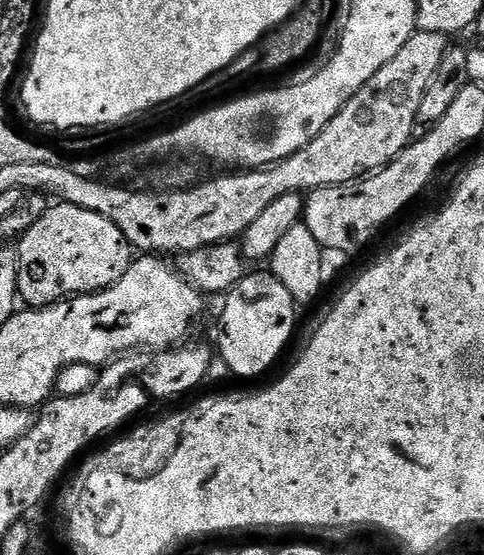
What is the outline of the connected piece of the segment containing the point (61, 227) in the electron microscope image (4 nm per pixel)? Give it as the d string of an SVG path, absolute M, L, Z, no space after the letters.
M65 204L54 205L51 205L49 209L47 209L44 216L40 216L40 220L36 220L36 224L32 224L32 228L21 238L16 246L18 252L18 296L19 299L30 308L51 306L53 302L61 302L80 294L95 294L98 290L107 290L109 286L115 286L118 281L121 280L124 276L124 272L128 272L132 261L132 247L130 242L124 236L124 232L120 232L120 228L116 228L116 224L112 224L112 220L104 220L104 216L100 216L96 212L88 212L88 208L67 206Z

